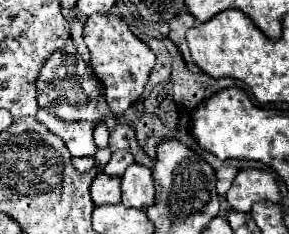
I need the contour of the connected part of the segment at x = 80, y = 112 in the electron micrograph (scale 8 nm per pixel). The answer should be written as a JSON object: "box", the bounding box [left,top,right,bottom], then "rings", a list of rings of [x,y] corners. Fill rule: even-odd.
{"box":[37,39,115,125],"rings":[[[71,39],[61,51],[53,53],[49,61],[45,61],[37,87],[39,87],[37,89],[39,107],[53,113],[55,117],[63,121],[91,121],[93,125],[97,125],[97,123],[103,123],[115,117],[115,113],[109,109],[105,101],[103,83],[93,73],[93,69],[87,65],[87,61],[77,53]]]}

